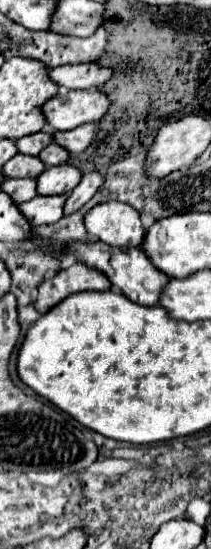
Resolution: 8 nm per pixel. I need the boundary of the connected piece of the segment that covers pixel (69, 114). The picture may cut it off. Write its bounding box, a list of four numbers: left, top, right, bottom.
[42,90,110,130]

